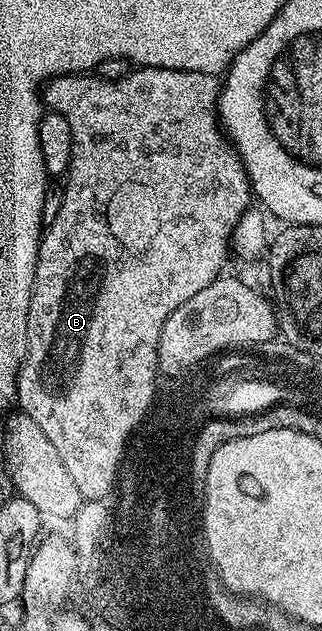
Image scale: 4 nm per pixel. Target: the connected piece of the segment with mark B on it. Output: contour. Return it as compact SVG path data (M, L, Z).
M140 66L132 71L136 72L126 73L121 80L99 80L96 74L53 76L42 88L43 107L56 112L62 118L66 118L66 122L69 123L70 134L72 135L72 160L69 162L66 179L63 181L64 197L62 198L62 207L60 207L58 214L54 217L54 222L50 222L43 229L40 238L40 249L38 250L36 269L34 270L34 286L30 294L30 310L28 311L28 321L26 322L26 354L24 355L23 362L20 363L20 373L16 379L16 398L19 411L26 413L30 418L34 418L34 422L38 422L38 427L42 430L42 434L46 434L46 438L50 438L54 450L58 450L58 455L61 456L62 462L70 474L70 478L74 478L74 486L78 486L78 489L83 489L84 492L88 493L88 496L97 496L97 493L102 493L108 488L109 480L112 479L113 469L116 467L117 456L120 455L121 444L124 443L124 436L128 435L128 432L124 432L124 428L132 428L133 424L136 424L136 420L140 419L141 413L144 412L149 396L158 394L158 386L156 386L156 380L158 381L158 369L156 366L158 362L158 338L162 334L162 326L166 326L166 318L170 318L170 314L174 314L174 310L178 310L178 306L182 306L182 302L186 302L186 298L194 298L194 294L198 294L198 290L206 290L206 286L210 286L210 282L220 279L225 271L224 263L227 262L228 256L230 257L230 245L234 230L238 226L242 214L254 200L252 184L248 180L244 163L240 161L239 154L232 147L220 123L218 105L222 87L221 81L213 73L195 72L194 70L170 70L169 68L146 68Z

